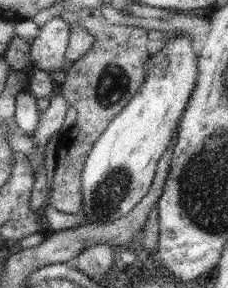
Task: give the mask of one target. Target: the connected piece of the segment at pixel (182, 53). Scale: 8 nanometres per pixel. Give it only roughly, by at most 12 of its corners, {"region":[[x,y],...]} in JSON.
{"region":[[182,32],[149,57],[138,93],[80,174],[86,224],[148,192],[196,82]]}

